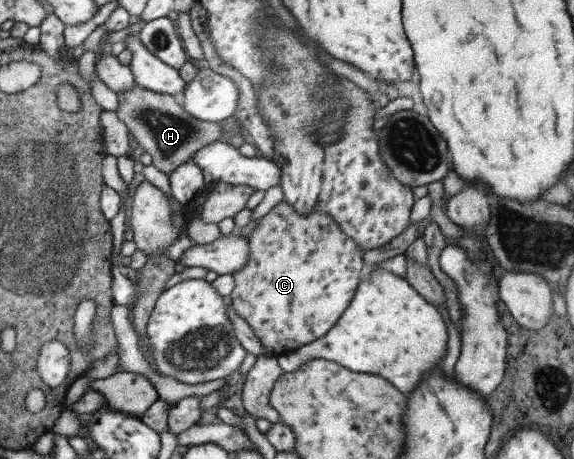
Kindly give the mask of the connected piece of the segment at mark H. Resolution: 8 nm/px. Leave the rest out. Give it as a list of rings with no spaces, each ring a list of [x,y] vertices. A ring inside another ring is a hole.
[[[137,85],[116,93],[116,117],[128,130],[137,151],[144,151],[151,157],[151,164],[170,175],[177,165],[188,160],[194,152],[210,143],[220,142],[222,127],[219,122],[202,121],[184,112],[179,96],[154,93]]]

